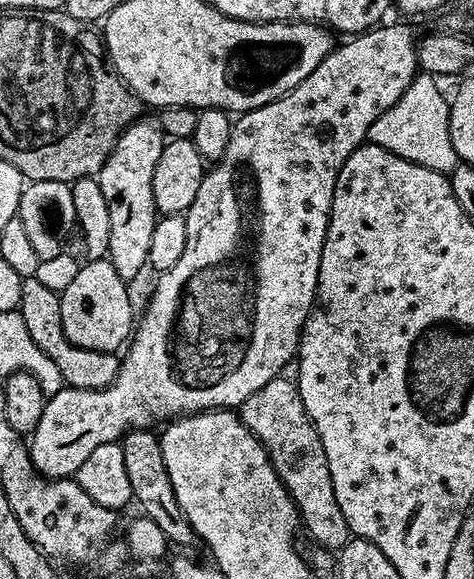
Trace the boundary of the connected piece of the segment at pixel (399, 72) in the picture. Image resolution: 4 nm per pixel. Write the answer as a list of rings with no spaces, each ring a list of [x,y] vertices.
[[[382,23],[374,28],[356,34],[346,45],[338,44],[333,52],[328,53],[289,93],[283,94],[279,99],[267,103],[258,109],[252,109],[250,113],[242,113],[232,122],[229,131],[229,142],[223,151],[223,155],[206,172],[203,183],[199,183],[199,192],[195,194],[195,203],[185,212],[184,219],[187,223],[187,247],[183,247],[183,255],[175,262],[166,273],[160,274],[156,279],[157,290],[145,309],[145,314],[140,314],[135,325],[135,332],[128,342],[129,354],[120,358],[117,377],[113,384],[105,389],[83,390],[64,387],[57,394],[50,396],[43,407],[43,415],[39,415],[39,423],[28,438],[29,454],[33,460],[33,466],[37,468],[42,477],[50,479],[69,479],[87,460],[87,455],[109,442],[120,442],[125,434],[135,429],[153,429],[162,423],[168,423],[178,417],[184,417],[191,413],[208,413],[210,409],[236,410],[247,399],[247,395],[255,395],[259,387],[267,387],[271,379],[282,376],[285,368],[294,364],[297,356],[297,347],[301,344],[301,329],[309,317],[310,311],[317,299],[317,280],[319,279],[319,259],[323,255],[323,243],[329,226],[329,208],[333,202],[333,192],[339,171],[343,163],[347,163],[349,156],[360,145],[366,144],[371,123],[383,115],[411,87],[411,83],[419,76],[417,64],[418,42],[413,41],[413,33],[405,25],[388,25]]]

